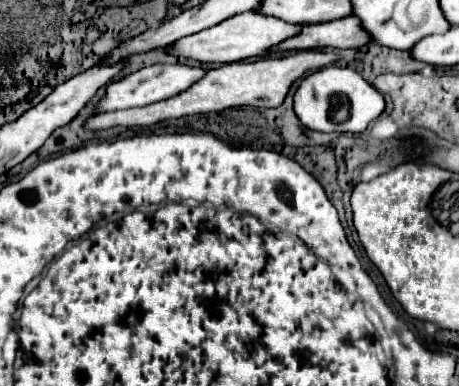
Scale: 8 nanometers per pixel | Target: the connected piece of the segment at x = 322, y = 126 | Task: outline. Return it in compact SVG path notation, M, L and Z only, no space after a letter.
M330 65L302 79L294 95L294 111L300 117L302 125L314 131L362 133L368 123L384 111L384 99L372 85L362 79L360 73L346 67Z

